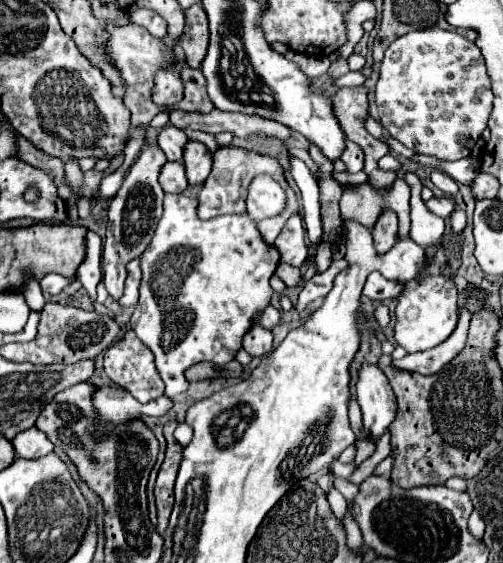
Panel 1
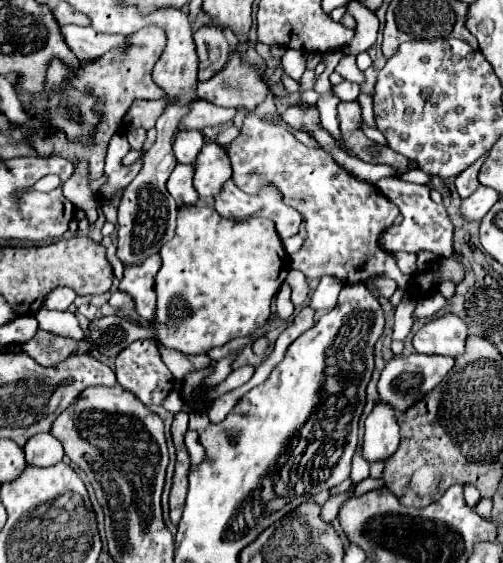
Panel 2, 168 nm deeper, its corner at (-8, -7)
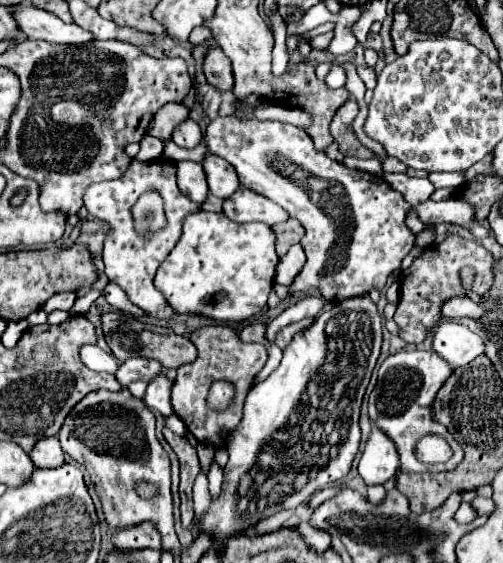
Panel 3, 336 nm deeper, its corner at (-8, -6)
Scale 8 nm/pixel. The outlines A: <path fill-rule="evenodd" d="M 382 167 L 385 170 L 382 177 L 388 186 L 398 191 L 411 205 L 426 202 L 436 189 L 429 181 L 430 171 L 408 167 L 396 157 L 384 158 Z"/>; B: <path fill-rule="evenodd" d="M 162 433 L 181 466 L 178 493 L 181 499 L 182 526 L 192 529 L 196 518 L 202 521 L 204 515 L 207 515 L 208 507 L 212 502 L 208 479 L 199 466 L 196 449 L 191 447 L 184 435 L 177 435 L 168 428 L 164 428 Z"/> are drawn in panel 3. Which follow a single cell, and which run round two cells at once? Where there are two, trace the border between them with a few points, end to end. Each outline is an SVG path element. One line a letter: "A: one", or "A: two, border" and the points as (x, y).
A: two, border (385, 171), (403, 172), (409, 176), (427, 178)
B: two, border (201, 472), (195, 477), (191, 489), (193, 514), (196, 517)

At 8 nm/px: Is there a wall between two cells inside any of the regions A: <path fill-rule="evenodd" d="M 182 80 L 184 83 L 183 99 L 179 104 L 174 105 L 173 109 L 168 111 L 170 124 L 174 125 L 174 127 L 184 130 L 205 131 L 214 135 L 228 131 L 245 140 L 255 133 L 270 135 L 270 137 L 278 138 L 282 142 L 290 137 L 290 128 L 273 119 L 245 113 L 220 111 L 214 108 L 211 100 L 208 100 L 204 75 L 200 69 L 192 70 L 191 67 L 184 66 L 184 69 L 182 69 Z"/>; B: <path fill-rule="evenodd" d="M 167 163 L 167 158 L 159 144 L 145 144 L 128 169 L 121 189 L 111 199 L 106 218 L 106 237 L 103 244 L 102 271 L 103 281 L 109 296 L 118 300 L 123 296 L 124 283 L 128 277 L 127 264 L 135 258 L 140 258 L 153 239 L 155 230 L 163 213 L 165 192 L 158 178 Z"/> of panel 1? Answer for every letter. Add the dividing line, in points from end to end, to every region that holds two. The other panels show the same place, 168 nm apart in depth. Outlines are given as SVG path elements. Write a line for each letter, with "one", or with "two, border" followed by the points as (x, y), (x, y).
A: two, border (214, 108), (206, 112), (183, 110), (181, 108), (173, 109)
B: one

